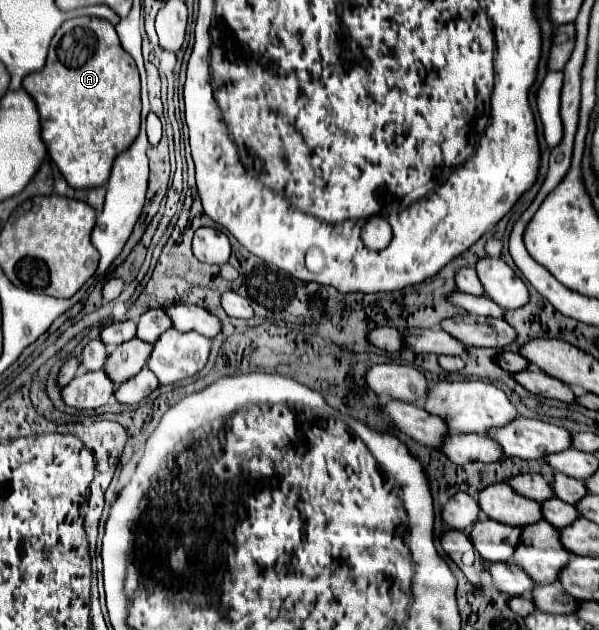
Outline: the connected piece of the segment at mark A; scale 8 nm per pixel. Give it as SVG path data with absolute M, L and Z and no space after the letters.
M77 17L65 21L51 39L45 67L25 77L23 89L37 103L41 115L41 139L67 183L73 189L101 187L109 179L113 159L135 141L141 115L139 73L131 55L121 47L115 27L99 17Z

